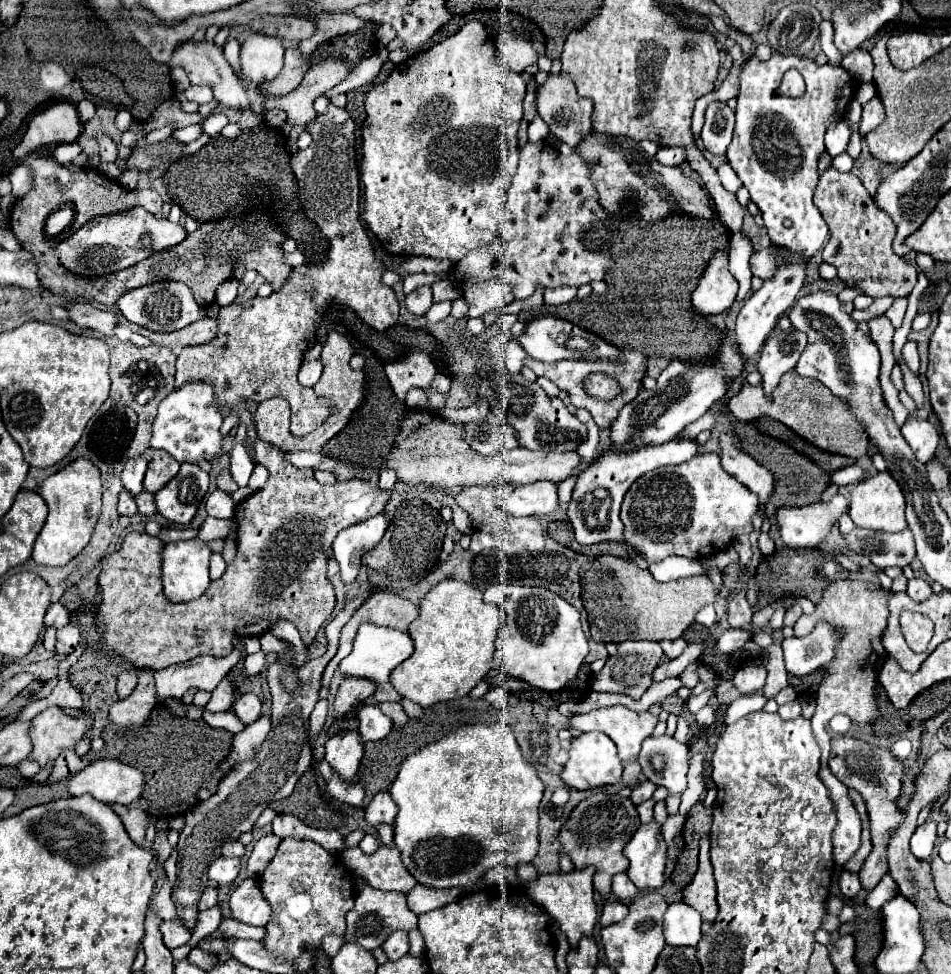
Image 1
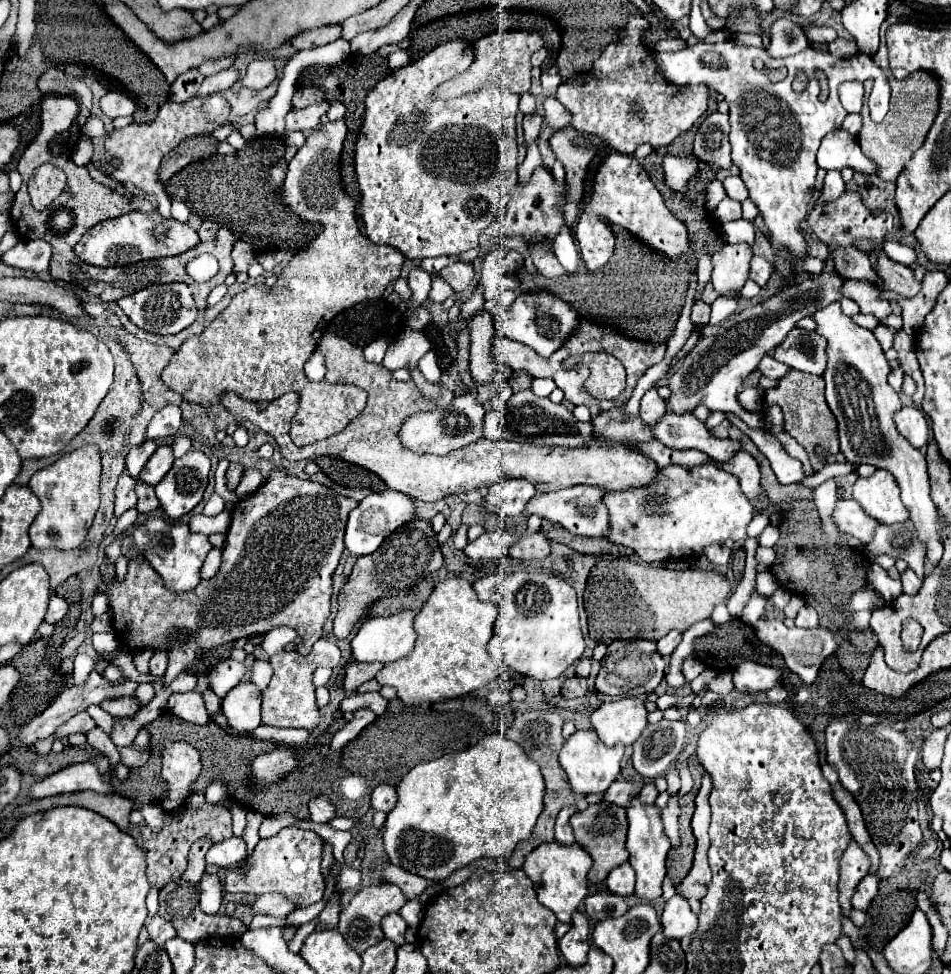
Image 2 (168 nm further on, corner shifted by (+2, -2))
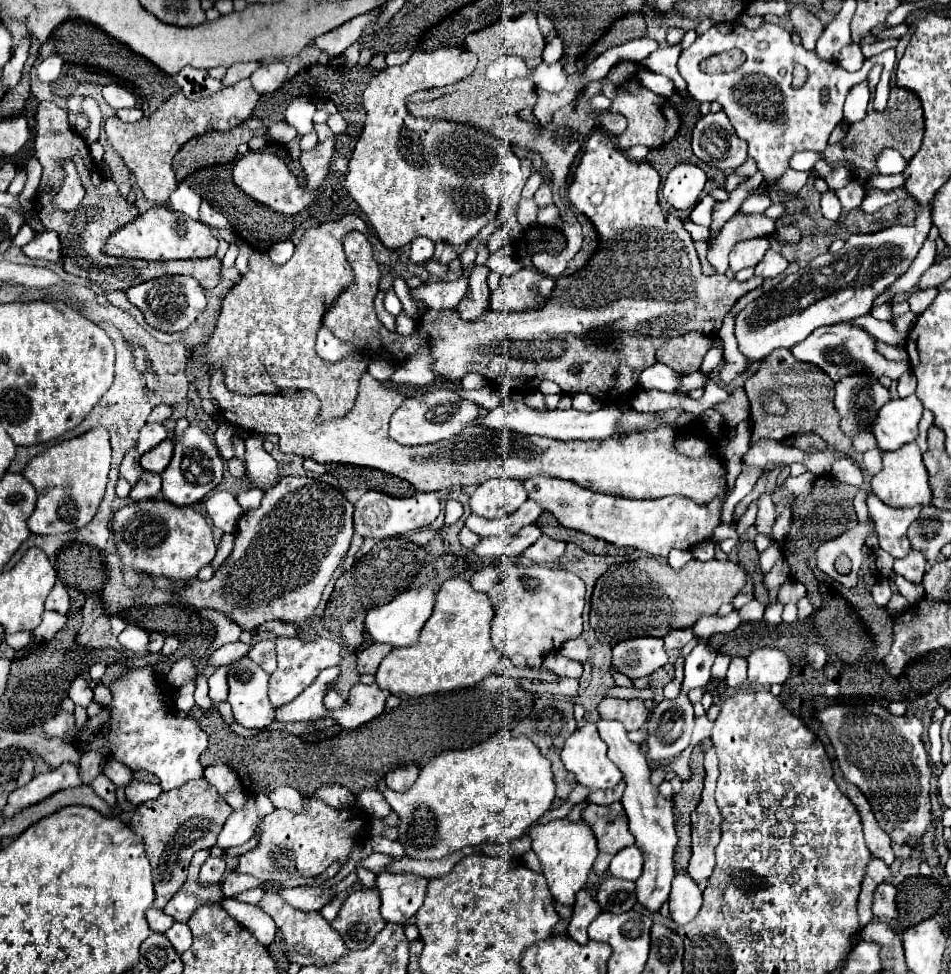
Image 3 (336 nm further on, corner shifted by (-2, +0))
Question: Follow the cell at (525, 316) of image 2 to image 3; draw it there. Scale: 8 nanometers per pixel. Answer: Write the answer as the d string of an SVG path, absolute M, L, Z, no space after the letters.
M520 269L510 277L502 277L500 287L490 293L490 307L498 311L528 311L542 305L550 297L552 289L552 277L536 269Z

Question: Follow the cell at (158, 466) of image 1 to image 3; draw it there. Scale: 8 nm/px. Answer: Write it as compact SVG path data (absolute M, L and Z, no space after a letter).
M164 439L158 447L152 447L150 453L142 455L140 463L146 471L152 471L152 473L162 473L170 459L172 459L172 453L174 453L174 443L170 439Z

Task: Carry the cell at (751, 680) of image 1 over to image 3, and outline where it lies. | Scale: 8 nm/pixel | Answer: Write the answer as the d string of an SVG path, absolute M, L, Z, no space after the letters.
M762 647L748 657L748 681L758 685L784 683L790 675L790 659L780 649Z

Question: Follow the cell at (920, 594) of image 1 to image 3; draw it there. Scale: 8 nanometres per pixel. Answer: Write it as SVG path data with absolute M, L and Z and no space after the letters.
M910 551L910 555L894 561L894 573L906 577L912 583L920 583L926 573L926 559L918 551Z

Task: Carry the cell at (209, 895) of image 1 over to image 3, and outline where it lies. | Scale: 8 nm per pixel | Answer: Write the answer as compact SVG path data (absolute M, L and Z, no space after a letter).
M208 857L200 869L202 883L220 883L222 873L226 873L226 863L222 857Z

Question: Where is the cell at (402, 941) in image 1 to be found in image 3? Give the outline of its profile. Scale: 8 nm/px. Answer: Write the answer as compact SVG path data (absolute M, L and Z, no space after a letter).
M382 871L376 875L376 889L382 905L380 913L388 923L404 925L424 903L428 877L414 873L390 873Z

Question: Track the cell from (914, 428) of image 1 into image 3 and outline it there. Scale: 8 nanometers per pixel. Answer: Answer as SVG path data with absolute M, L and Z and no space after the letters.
M916 395L890 399L878 411L878 419L870 425L870 433L882 451L896 451L918 435L918 421L924 407Z

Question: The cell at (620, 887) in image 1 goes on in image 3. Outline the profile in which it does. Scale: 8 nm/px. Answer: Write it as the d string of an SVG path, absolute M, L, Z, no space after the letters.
M628 845L618 851L610 863L610 873L620 879L636 881L642 873L642 853L636 845Z

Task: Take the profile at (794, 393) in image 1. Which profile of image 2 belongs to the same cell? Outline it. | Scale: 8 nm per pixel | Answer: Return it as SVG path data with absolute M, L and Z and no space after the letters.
M790 371L790 375L782 377L774 389L768 389L764 393L764 401L774 401L782 407L784 411L784 425L786 431L808 451L812 453L812 469L820 471L822 467L828 465L826 457L816 453L816 447L822 447L830 455L840 453L840 443L838 443L838 423L836 417L832 415L830 407L826 405L824 399L824 381L818 375L802 373L802 371Z

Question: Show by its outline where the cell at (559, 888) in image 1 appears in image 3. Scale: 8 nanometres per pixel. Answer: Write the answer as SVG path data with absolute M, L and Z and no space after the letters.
M556 819L544 825L536 825L528 829L528 835L532 839L532 851L538 855L544 877L548 881L550 893L556 901L564 905L574 905L576 893L586 887L588 873L592 869L592 863L598 855L596 849L596 837L586 821L570 821L570 819Z

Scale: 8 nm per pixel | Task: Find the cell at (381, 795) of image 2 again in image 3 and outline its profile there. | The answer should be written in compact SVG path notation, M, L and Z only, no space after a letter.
M416 763L398 767L386 775L386 785L394 791L406 791L416 781L418 773L420 773L420 765L416 765Z

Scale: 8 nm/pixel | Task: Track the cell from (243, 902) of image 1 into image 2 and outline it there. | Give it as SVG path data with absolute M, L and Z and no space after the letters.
M278 893L258 895L256 901L250 905L250 911L254 915L270 915L270 917L286 917L294 909L296 907L288 899L278 895Z

